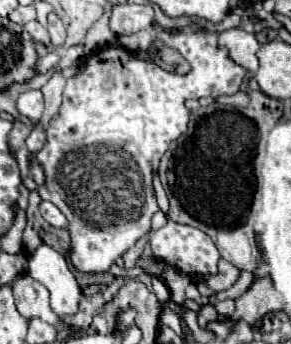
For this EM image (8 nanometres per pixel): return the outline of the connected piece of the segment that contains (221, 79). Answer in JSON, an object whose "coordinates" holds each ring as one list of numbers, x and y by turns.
{"coordinates":[[196,23,190,29,178,31,154,27,154,33,158,41,176,49,190,63,190,71,186,75,178,75,158,67,152,59,152,53,158,53,156,47,148,49,146,59,140,59,136,53,120,45,106,45,100,51,90,53,78,67,78,73,66,81,58,119,50,121,48,141,38,153,38,161,46,173,44,187,48,191,48,197,42,199,52,201,68,217,68,231,72,237,70,259,78,271,104,273,116,257,128,251,150,231,150,217,158,211,152,177,158,171,158,163,166,153,166,147,170,147,178,135,186,133,190,111,184,101,234,95,240,91,246,77,246,69,230,59,226,47,208,45,208,31]]}

